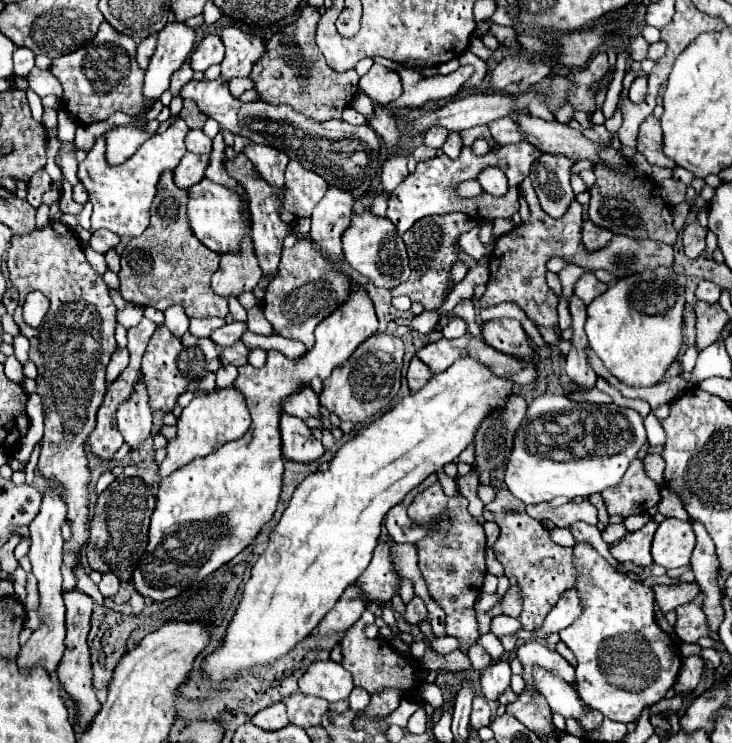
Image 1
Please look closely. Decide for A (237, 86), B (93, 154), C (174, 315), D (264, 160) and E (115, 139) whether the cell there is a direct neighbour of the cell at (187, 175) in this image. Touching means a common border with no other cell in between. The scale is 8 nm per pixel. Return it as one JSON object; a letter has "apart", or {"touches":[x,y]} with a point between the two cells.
{"A":"apart","B":{"touches":[179,161]},"C":"apart","D":"apart","E":"apart"}

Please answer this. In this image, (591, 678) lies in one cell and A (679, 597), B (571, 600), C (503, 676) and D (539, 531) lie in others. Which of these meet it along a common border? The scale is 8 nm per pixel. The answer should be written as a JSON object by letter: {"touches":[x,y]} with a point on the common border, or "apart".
{"A":{"touches":[653,594]},"B":{"touches":[582,609]},"C":"apart","D":{"touches":[574,566]}}

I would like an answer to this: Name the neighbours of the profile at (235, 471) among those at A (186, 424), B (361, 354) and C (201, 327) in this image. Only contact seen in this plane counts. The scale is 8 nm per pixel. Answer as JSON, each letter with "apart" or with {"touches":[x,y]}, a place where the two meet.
{"A":{"touches":[223,443]},"B":{"touches":[350,357]},"C":"apart"}

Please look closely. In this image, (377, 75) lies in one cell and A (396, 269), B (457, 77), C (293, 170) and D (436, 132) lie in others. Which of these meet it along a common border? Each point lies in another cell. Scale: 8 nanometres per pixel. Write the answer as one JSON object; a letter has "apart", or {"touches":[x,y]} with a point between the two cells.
{"A":"apart","B":{"touches":[401,91]},"C":"apart","D":"apart"}

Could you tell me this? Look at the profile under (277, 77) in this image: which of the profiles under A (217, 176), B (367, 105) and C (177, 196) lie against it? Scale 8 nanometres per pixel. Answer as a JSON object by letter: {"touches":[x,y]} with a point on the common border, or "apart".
{"A":"apart","B":{"touches":[354,96]},"C":"apart"}

